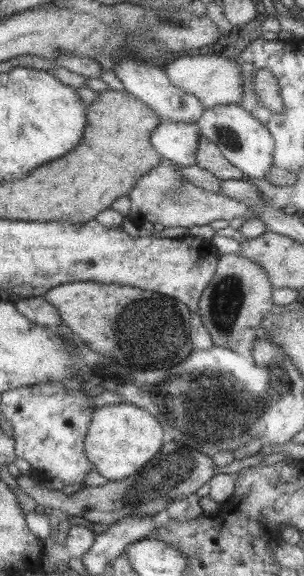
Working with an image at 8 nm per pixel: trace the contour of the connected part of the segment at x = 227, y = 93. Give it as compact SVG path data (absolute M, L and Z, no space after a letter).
M198 54L197 56L180 56L166 65L164 70L169 82L199 99L201 113L207 108L222 104L239 104L243 95L243 82L239 74L237 60L219 54Z

